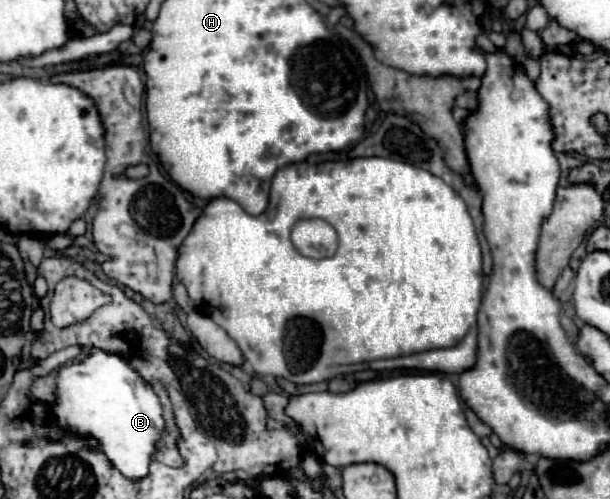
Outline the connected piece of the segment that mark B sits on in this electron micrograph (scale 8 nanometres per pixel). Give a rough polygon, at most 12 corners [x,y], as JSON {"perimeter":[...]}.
{"perimeter":[[93,347],[55,377],[53,423],[141,481],[163,405],[121,355]]}

